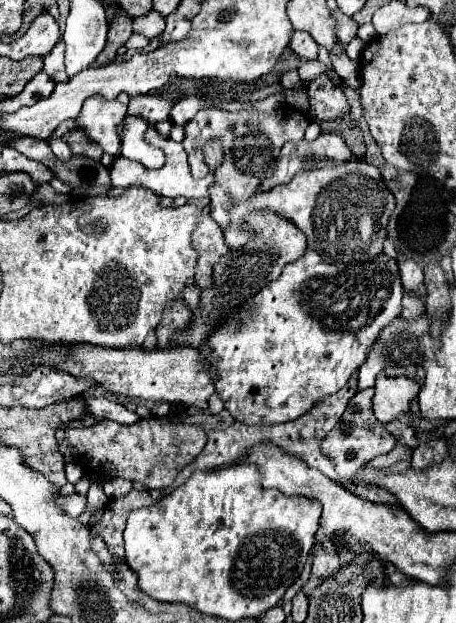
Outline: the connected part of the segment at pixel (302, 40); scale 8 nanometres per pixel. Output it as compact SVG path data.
M293 31L293 41L289 43L289 47L291 47L301 59L317 61L319 45L315 43L315 39L313 39L309 33L305 33L305 31Z

